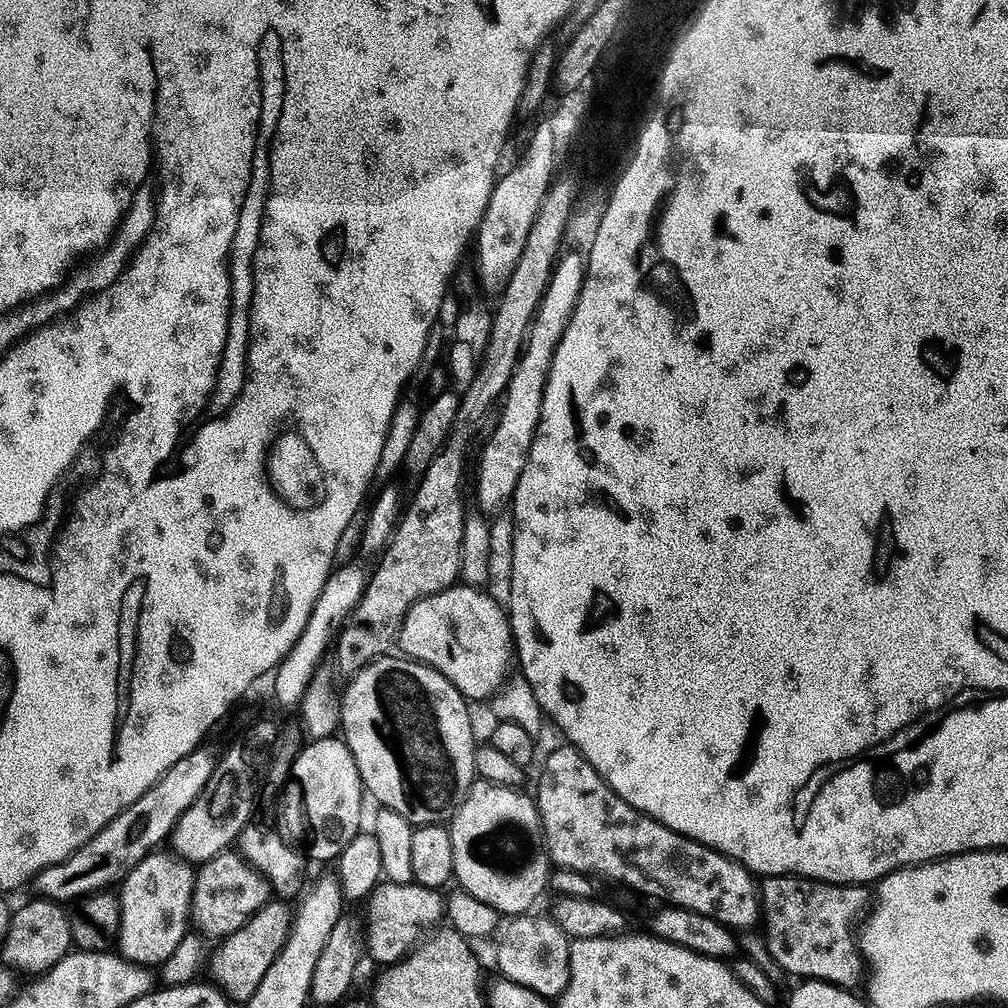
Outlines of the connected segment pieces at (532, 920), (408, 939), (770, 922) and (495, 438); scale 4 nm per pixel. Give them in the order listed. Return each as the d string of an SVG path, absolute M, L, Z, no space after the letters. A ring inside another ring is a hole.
M521 914L513 916L507 921L506 927L499 933L500 945L496 948L496 964L499 975L510 978L530 990L549 998L558 998L566 990L570 982L570 950L572 949L570 938L562 931L551 915L532 916L533 914Z
M380 882L367 897L368 909L362 919L362 944L366 956L377 960L380 966L395 964L404 959L426 934L431 933L445 919L446 900L435 888L418 883L393 884Z
M765 876L762 880L762 929L764 928L764 940L768 943L768 952L776 959L780 968L785 968L795 978L807 978L810 980L825 980L836 984L840 988L855 989L856 983L862 980L862 957L858 947L857 932L862 917L870 908L870 892L863 884L828 884L825 880L810 880L806 876Z
M565 251L557 259L552 270L548 288L544 292L542 302L536 315L532 317L532 325L528 327L528 339L516 361L516 368L508 383L508 391L499 405L500 417L492 430L492 437L484 444L480 452L480 466L476 482L476 500L480 503L479 511L484 514L496 512L511 501L514 490L518 486L518 478L528 461L532 449L532 440L536 437L536 428L540 424L540 411L544 387L548 381L548 371L556 353L558 342L564 337L566 326L572 320L572 312L580 292L584 288L586 260L576 252Z

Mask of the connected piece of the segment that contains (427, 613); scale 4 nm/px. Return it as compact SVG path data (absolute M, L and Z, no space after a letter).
M457 582L441 592L430 594L414 606L406 614L400 627L398 648L407 659L416 660L419 664L430 666L442 673L452 685L469 701L487 701L489 697L500 691L509 679L508 667L514 664L514 641L512 626L508 623L505 605L500 604L492 596L487 596L481 587L467 582Z

